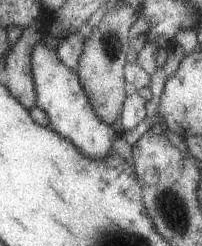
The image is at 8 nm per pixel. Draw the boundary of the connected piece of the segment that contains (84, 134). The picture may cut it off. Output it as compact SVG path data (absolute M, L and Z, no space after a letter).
M42 38L33 47L33 51L29 55L32 81L36 93L35 103L47 113L49 127L55 133L61 135L61 137L65 137L71 141L79 149L79 153L83 153L89 159L103 159L105 155L109 155L113 151L111 143L113 143L118 134L113 131L111 125L103 123L95 115L87 99L87 95L85 95L85 91L81 87L77 74L74 70L63 65L62 61L59 61L55 50L53 47L47 47L43 43Z

